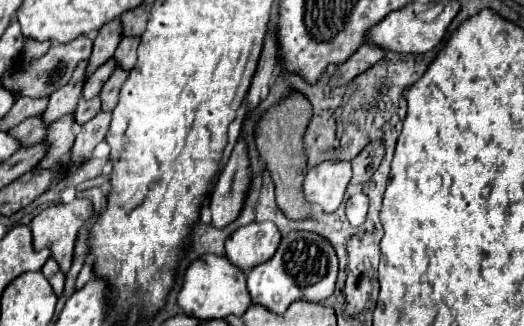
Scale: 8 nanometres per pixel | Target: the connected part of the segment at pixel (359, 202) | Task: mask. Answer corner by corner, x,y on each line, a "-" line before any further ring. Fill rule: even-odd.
362,192
356,196
350,196
350,200
346,204
346,216
348,216
350,224
360,226
366,220
366,212
368,212
368,196
364,196

